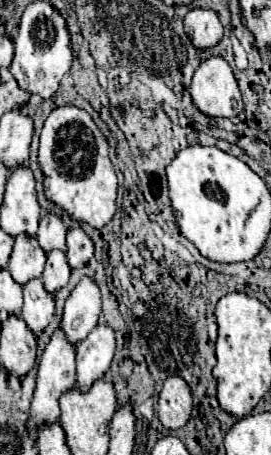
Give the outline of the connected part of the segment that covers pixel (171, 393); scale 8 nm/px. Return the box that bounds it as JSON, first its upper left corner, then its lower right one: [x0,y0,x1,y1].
[157,376,193,430]

